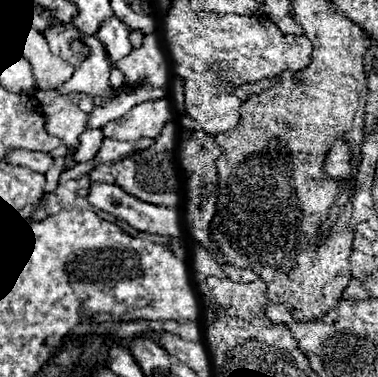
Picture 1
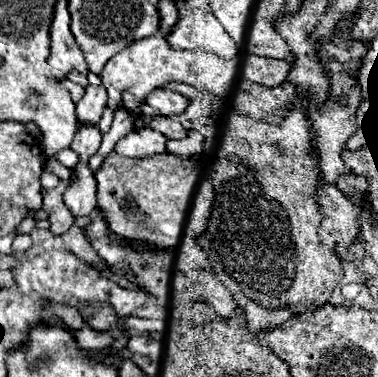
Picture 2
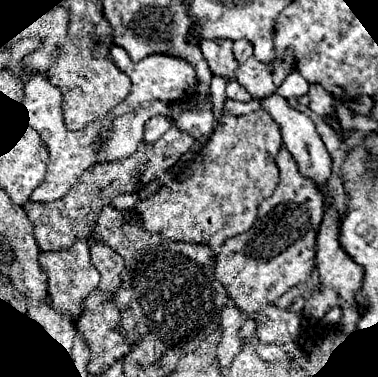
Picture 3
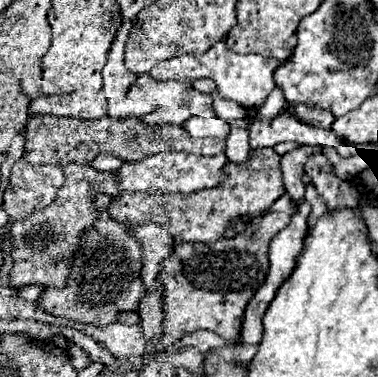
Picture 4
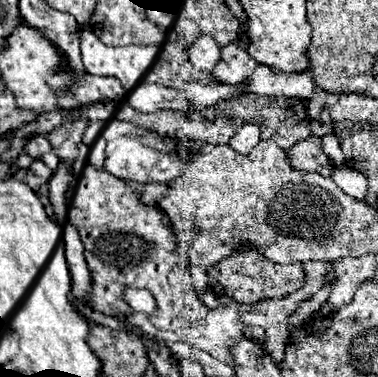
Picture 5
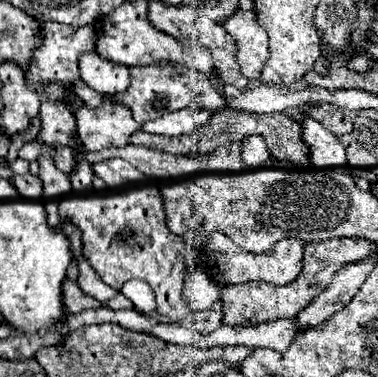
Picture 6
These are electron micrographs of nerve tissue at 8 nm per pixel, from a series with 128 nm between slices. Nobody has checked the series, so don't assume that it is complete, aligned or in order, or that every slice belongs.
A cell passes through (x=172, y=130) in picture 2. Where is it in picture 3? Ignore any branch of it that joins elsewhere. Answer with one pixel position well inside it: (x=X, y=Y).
(x=57, y=226)

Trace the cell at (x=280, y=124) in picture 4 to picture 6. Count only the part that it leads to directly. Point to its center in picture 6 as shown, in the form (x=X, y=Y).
(x=257, y=193)

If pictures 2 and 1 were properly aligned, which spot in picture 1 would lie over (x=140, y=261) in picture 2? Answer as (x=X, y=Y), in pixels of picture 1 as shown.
(x=157, y=225)

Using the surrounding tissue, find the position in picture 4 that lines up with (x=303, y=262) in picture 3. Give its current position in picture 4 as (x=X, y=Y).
(x=228, y=310)

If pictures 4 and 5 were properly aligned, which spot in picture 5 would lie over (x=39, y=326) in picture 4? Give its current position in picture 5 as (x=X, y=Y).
(x=318, y=302)

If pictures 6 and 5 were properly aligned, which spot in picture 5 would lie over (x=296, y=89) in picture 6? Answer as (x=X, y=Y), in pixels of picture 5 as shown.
(x=284, y=72)

